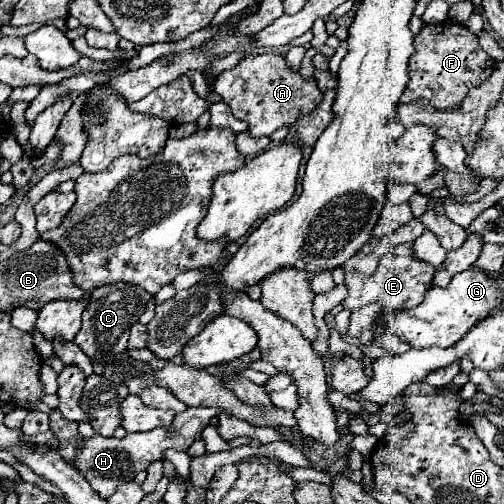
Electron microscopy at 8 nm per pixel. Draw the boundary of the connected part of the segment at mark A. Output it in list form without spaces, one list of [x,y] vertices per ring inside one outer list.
[[[250,55],[240,59],[240,63],[228,72],[217,76],[213,90],[230,105],[234,117],[246,121],[250,137],[270,135],[280,127],[296,125],[296,121],[314,111],[322,93],[316,87],[316,81],[302,79],[294,69],[288,69],[282,55]]]

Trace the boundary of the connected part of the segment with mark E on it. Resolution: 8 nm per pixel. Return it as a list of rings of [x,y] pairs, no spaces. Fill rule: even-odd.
[[[402,243],[396,245],[386,257],[380,259],[378,269],[372,275],[360,273],[356,269],[346,271],[346,287],[348,287],[348,297],[342,301],[342,309],[350,309],[356,311],[364,305],[370,303],[380,303],[382,309],[378,313],[378,319],[374,321],[374,335],[386,335],[384,329],[384,321],[382,315],[384,313],[396,313],[396,311],[404,311],[404,309],[412,309],[418,303],[422,303],[424,293],[432,287],[432,279],[434,279],[434,267],[428,261],[422,261],[414,255],[414,243]]]

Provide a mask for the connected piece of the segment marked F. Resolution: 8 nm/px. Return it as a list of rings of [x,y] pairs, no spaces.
[[[456,21],[422,25],[422,29],[414,35],[414,45],[416,53],[410,59],[410,81],[400,103],[428,101],[436,107],[436,111],[458,111],[468,91],[482,85],[496,65],[496,61],[478,45],[478,37]]]

